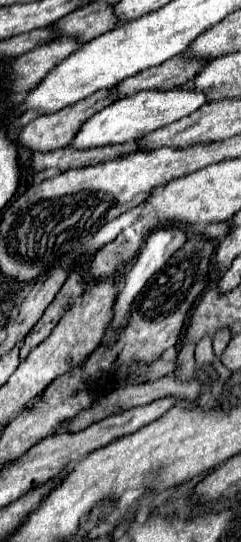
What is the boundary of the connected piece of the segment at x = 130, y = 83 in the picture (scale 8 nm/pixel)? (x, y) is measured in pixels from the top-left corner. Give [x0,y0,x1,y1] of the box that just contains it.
[115,56,201,98]

